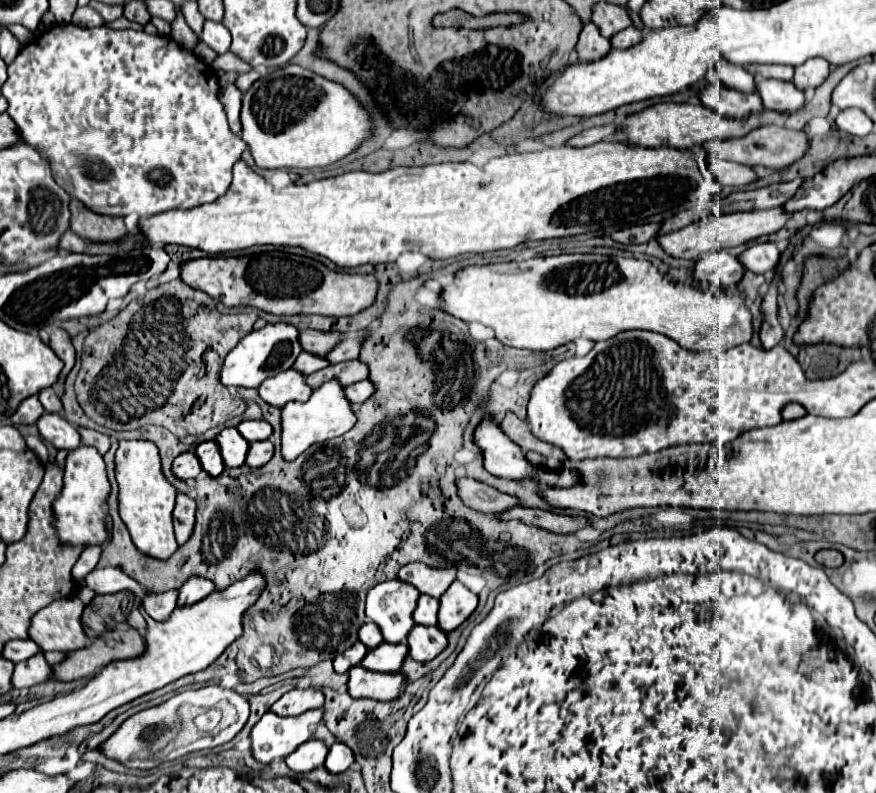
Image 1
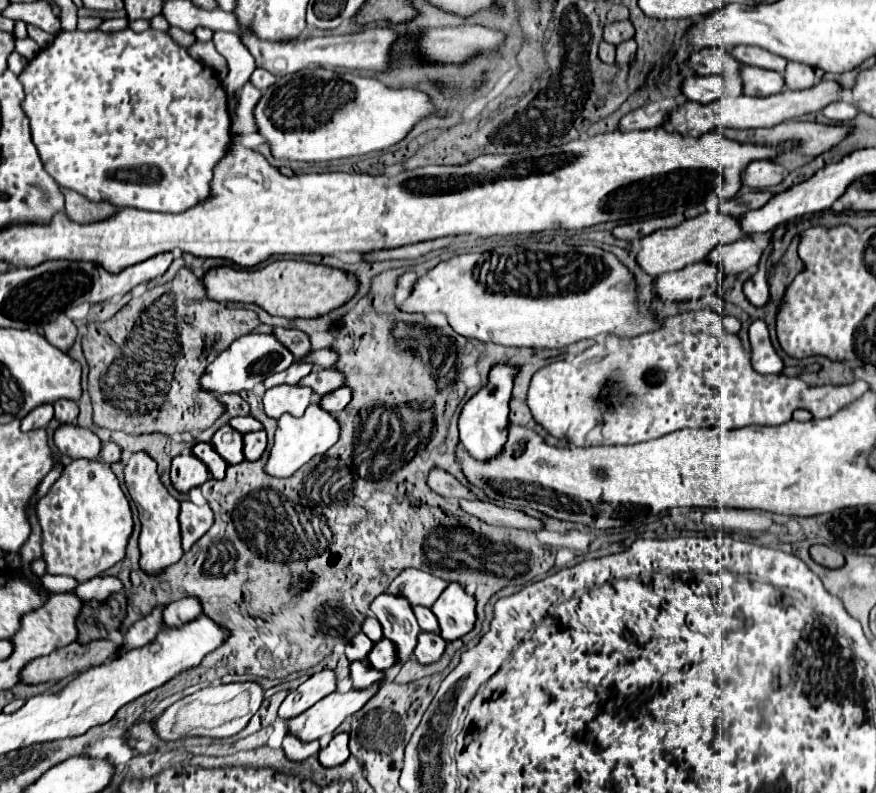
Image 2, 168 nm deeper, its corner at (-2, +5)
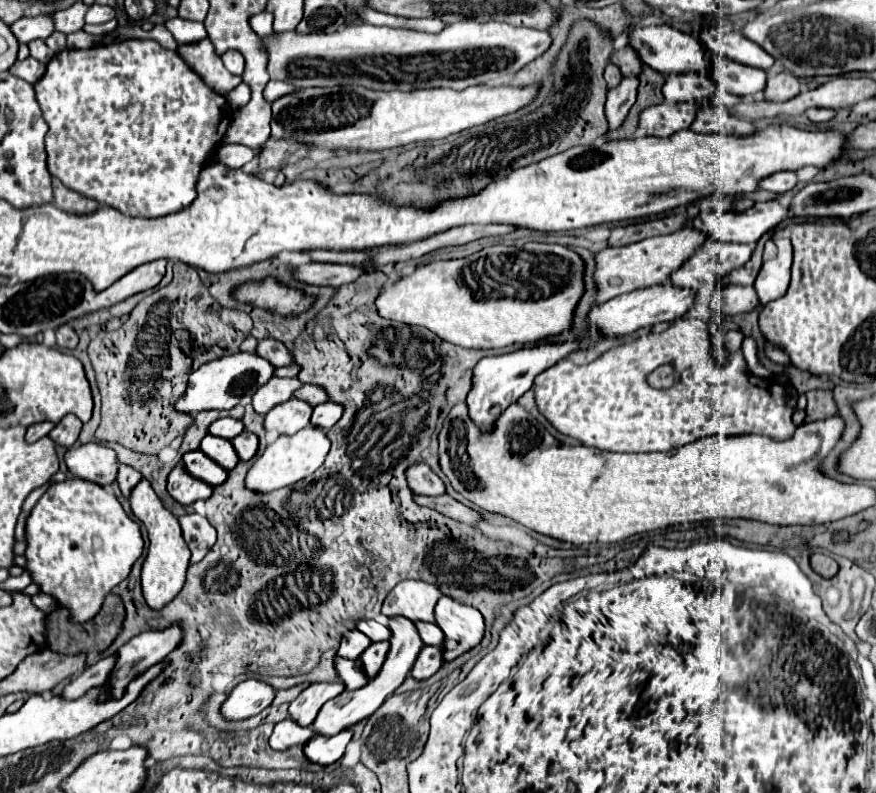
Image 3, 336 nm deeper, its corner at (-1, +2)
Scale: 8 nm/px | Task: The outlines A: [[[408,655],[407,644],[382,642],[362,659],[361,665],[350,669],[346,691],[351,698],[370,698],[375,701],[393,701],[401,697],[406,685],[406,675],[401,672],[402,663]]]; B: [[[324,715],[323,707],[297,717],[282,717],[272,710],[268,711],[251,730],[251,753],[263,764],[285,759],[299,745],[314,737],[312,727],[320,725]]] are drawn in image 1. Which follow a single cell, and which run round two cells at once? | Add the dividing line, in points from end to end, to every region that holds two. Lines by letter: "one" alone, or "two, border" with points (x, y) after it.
A: two, border (361, 665), (379, 672), (400, 672)
B: one

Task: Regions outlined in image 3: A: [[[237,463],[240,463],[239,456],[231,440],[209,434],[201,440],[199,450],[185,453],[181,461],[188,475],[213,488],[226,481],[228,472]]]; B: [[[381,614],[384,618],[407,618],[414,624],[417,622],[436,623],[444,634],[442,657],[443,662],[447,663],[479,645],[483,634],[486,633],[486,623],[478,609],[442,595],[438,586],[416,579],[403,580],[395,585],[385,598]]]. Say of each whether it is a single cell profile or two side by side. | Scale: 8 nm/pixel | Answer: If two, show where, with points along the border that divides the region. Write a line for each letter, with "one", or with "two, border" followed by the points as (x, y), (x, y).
A: two, border (199, 450), (213, 460), (227, 472)
B: two, border (442, 595), (433, 609), (436, 622)

